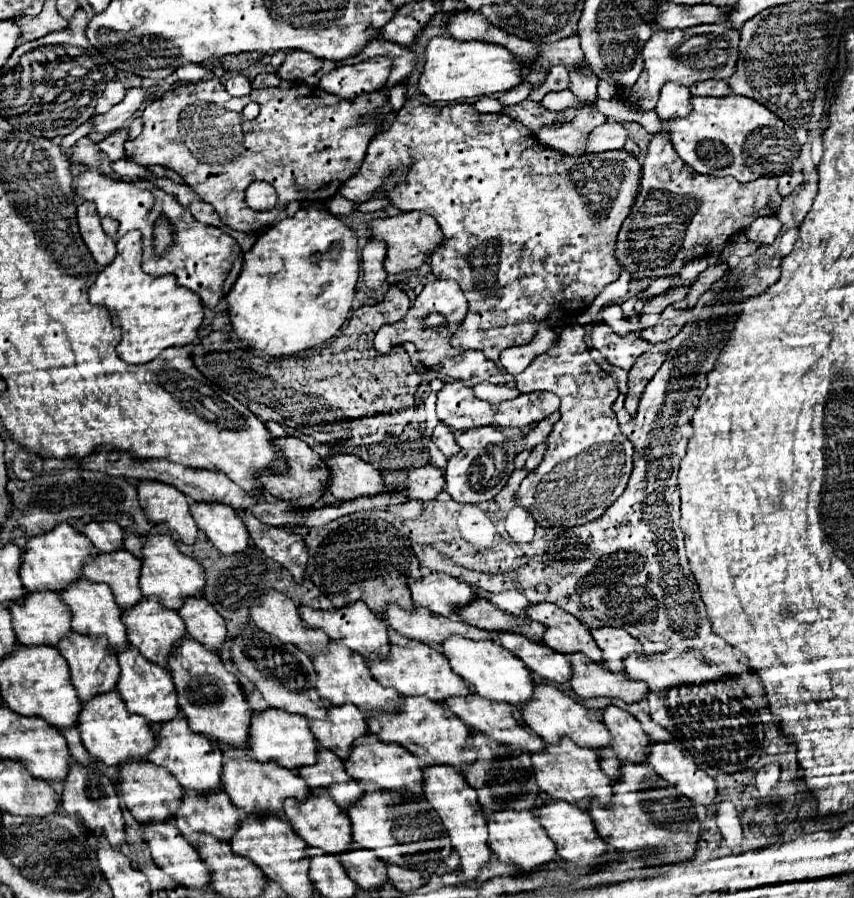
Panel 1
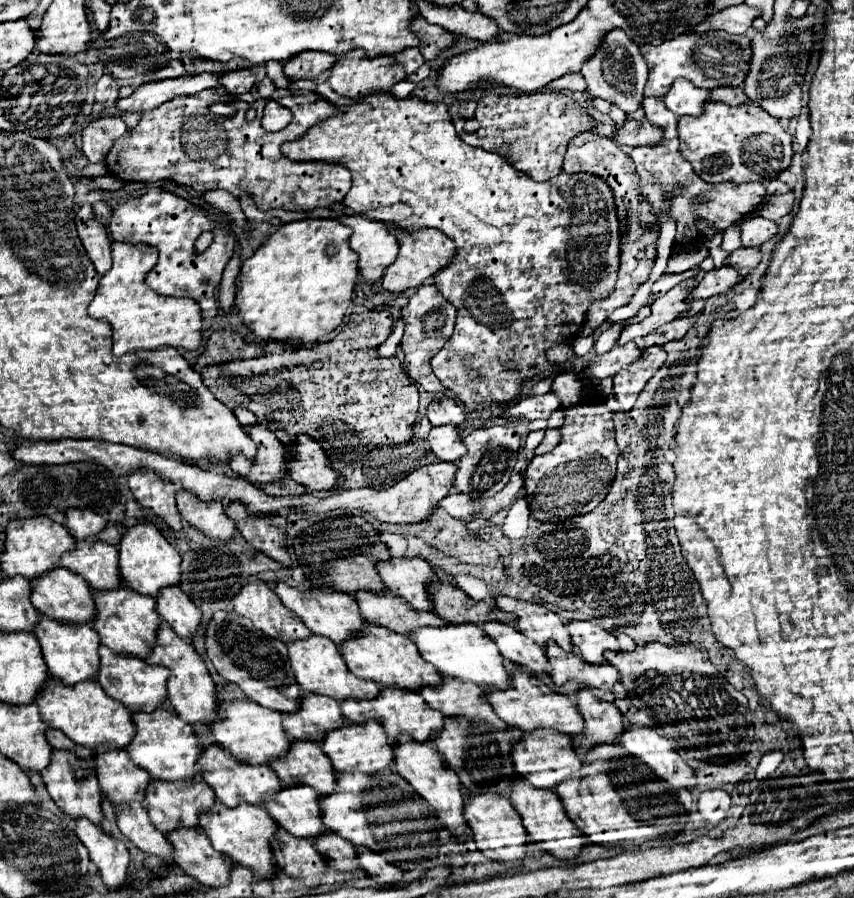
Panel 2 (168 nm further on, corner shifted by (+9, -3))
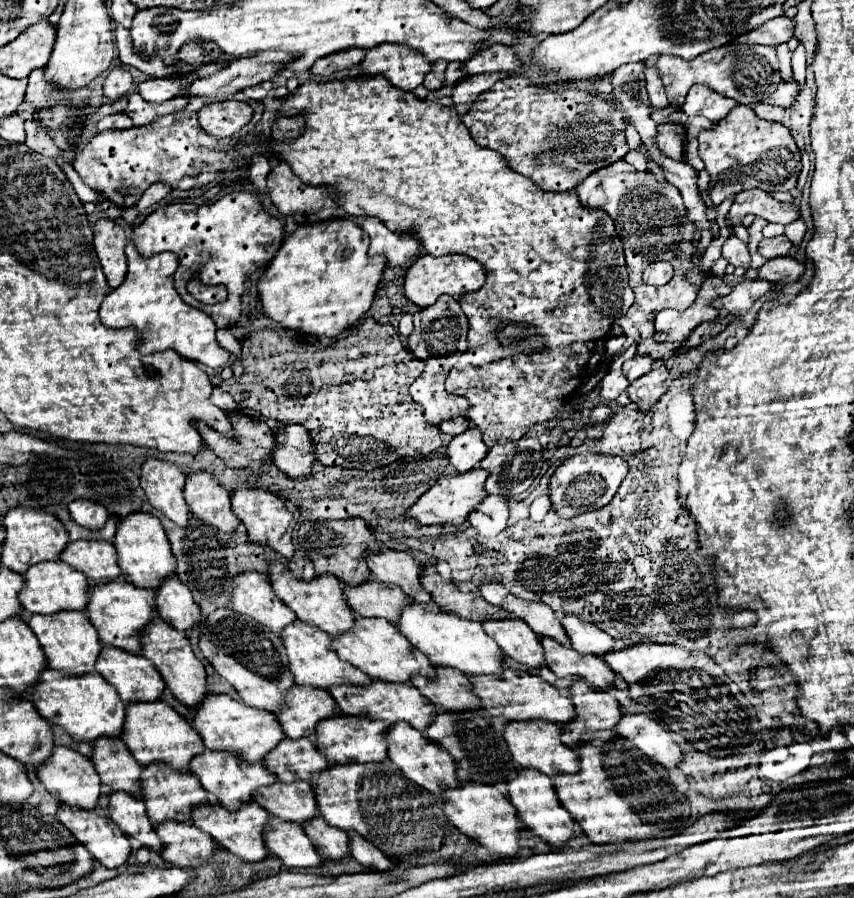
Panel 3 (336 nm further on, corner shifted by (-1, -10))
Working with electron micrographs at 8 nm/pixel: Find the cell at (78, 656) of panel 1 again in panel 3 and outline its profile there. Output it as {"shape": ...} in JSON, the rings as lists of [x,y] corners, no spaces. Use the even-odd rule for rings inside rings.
{"shape":[[[58,612],[58,616],[44,616],[44,614],[32,614],[28,620],[30,630],[36,634],[40,646],[44,648],[44,654],[48,658],[48,666],[52,670],[64,672],[64,674],[86,674],[94,668],[94,662],[98,654],[102,652],[102,642],[98,638],[96,628],[88,620],[84,612]]]}

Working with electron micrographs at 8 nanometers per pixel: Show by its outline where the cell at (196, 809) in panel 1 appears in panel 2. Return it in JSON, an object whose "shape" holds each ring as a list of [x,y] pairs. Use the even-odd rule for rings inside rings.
{"shape":[[[150,777],[144,807],[156,829],[168,833],[178,827],[198,827],[198,813],[202,809],[213,807],[215,800],[213,790],[204,781],[196,785],[172,785],[168,781],[156,781],[154,777]]]}

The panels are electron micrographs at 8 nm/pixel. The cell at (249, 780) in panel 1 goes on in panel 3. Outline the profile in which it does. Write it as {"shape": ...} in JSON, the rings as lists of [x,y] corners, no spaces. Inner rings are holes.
{"shape":[[[202,752],[202,756],[198,756],[198,760],[194,760],[194,764],[190,764],[192,772],[196,774],[196,778],[200,780],[200,784],[208,790],[210,794],[210,800],[212,802],[218,802],[222,804],[224,808],[228,810],[238,810],[242,804],[246,802],[252,802],[252,792],[256,788],[262,788],[262,786],[270,786],[274,784],[278,778],[264,766],[264,764],[246,764],[246,762],[240,762],[238,756],[230,754],[230,752]]]}

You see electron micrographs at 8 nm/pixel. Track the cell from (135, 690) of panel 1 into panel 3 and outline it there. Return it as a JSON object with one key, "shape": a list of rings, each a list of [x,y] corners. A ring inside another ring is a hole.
{"shape":[[[104,646],[96,660],[96,672],[116,688],[124,704],[154,702],[166,688],[162,676],[154,664],[150,664],[150,660],[122,652],[120,648]]]}

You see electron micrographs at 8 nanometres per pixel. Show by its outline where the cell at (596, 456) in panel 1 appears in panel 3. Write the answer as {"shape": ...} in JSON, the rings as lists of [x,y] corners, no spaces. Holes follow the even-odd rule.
{"shape":[[[580,452],[570,458],[564,458],[548,482],[552,508],[560,518],[574,518],[578,514],[602,508],[614,498],[626,474],[628,474],[628,462],[622,456]]]}

